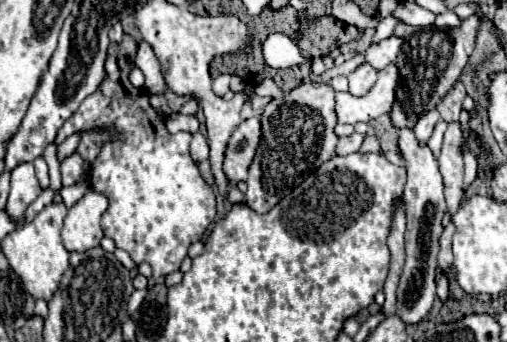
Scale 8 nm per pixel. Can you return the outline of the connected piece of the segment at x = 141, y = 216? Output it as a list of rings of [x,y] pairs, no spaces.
[[[126,33],[118,45],[110,43],[108,57],[106,57],[106,77],[102,85],[98,87],[96,93],[86,97],[78,107],[78,111],[62,125],[54,143],[60,145],[72,133],[106,131],[108,127],[116,131],[114,139],[102,143],[100,153],[94,159],[90,171],[90,187],[96,193],[106,195],[110,203],[106,213],[102,215],[102,231],[106,237],[110,237],[116,243],[116,247],[128,251],[136,263],[148,261],[152,265],[154,277],[158,279],[172,271],[178,271],[182,259],[188,255],[188,247],[202,239],[208,225],[214,221],[216,199],[212,189],[200,177],[200,171],[188,153],[192,133],[176,133],[176,135],[168,133],[166,117],[160,115],[150,105],[150,93],[144,87],[138,89],[128,81],[130,71],[136,67],[134,63],[136,51],[138,51],[138,43]]]

